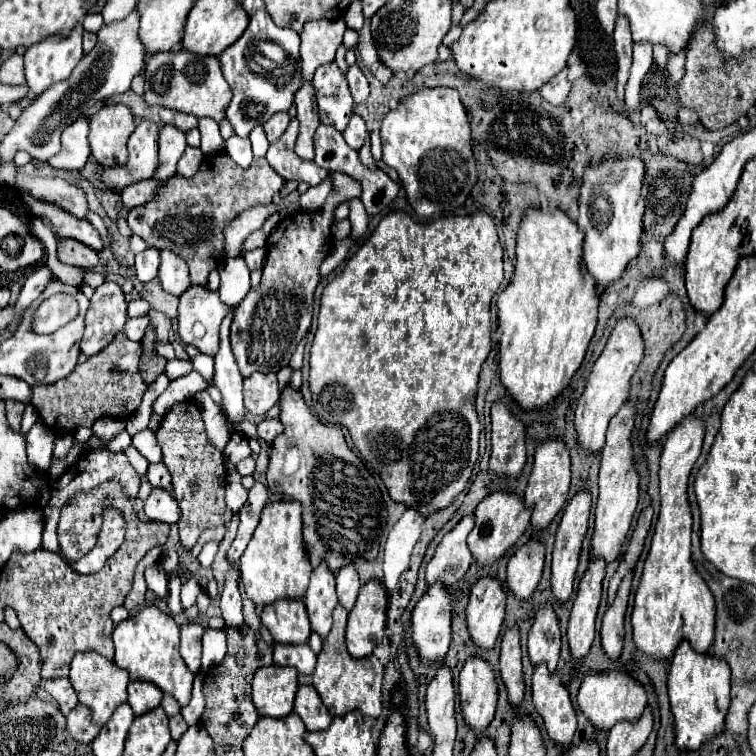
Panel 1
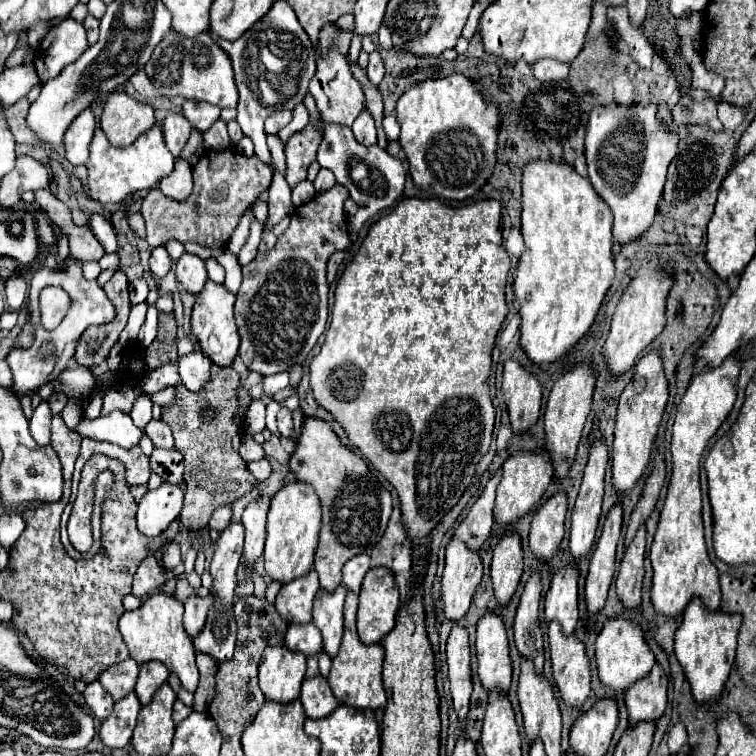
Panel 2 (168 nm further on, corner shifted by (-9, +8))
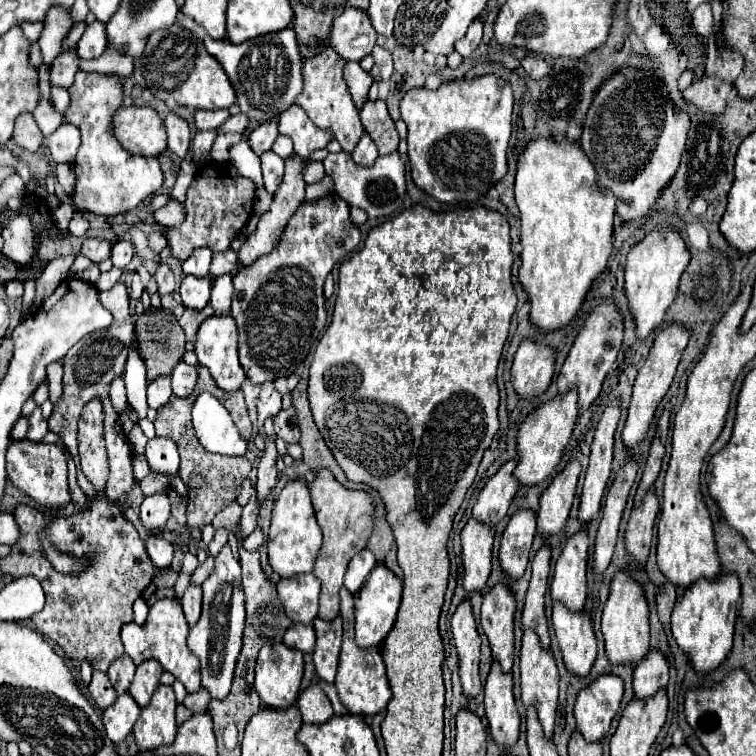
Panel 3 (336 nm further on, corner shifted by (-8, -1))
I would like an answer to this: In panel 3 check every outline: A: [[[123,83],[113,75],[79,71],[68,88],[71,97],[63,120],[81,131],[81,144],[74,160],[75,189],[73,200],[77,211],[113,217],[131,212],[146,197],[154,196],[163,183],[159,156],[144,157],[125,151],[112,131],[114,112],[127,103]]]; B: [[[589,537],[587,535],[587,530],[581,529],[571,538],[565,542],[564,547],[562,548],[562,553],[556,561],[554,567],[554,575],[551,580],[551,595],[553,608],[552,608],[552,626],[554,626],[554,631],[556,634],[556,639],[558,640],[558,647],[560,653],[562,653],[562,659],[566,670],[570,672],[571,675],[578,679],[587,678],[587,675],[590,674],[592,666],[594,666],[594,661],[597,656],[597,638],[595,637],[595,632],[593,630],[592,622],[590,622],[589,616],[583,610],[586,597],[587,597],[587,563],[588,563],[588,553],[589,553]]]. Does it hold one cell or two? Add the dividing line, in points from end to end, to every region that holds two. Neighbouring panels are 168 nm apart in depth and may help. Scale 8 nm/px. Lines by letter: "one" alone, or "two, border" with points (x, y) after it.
A: one
B: two, border (554, 602), (562, 602), (571, 611), (582, 610)

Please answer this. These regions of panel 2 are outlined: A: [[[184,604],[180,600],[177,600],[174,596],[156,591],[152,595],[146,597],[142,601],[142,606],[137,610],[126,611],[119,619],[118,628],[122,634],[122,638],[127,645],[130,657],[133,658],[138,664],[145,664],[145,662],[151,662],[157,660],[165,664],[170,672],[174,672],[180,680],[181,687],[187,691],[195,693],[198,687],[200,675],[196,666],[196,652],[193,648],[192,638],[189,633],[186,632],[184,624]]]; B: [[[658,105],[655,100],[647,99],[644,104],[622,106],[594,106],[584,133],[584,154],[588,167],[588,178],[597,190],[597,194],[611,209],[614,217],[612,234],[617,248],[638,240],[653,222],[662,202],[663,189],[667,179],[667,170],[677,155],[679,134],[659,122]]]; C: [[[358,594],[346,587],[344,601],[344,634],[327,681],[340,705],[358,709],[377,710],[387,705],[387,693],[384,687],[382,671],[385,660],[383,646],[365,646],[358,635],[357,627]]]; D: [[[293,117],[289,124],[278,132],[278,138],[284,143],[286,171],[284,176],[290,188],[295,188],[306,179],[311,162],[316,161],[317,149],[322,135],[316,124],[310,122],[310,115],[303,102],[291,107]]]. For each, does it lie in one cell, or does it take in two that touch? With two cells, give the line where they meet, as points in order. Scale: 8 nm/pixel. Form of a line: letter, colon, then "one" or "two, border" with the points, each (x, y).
A: one
B: one
C: one
D: two, border (310, 123), (294, 133), (286, 143)

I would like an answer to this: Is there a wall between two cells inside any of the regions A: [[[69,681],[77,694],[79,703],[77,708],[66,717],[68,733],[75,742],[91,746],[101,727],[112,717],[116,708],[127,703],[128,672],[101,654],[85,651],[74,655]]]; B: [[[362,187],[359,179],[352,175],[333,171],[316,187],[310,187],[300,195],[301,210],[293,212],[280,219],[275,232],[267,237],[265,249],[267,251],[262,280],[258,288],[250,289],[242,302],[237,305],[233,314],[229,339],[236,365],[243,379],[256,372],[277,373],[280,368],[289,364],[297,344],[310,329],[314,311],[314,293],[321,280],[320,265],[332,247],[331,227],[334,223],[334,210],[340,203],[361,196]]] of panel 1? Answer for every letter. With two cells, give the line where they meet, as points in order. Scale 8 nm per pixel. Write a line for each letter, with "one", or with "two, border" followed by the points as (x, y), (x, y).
A: two, border (78, 703), (87, 709), (91, 719), (100, 727)
B: two, border (330, 174), (334, 190), (326, 198), (320, 209), (316, 211), (301, 209)

